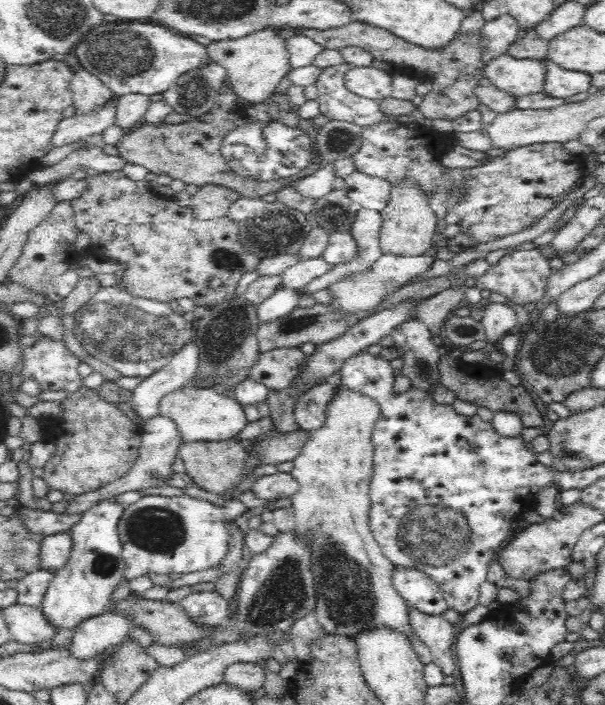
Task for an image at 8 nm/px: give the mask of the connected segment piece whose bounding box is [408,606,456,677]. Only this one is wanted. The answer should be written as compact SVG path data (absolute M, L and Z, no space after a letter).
M412 606L408 609L408 622L413 634L430 650L431 662L438 666L444 677L451 676L456 669L450 654L455 643L452 623L441 615L428 615Z

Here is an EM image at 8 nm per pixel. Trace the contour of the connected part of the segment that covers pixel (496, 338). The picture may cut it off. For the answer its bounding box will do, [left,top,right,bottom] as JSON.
[481,299,517,346]

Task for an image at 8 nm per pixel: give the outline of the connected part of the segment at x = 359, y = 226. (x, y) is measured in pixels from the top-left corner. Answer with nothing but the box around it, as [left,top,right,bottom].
[299,208,382,294]

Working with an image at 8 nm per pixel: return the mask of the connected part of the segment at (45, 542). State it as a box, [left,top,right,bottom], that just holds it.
[37,531,71,571]

